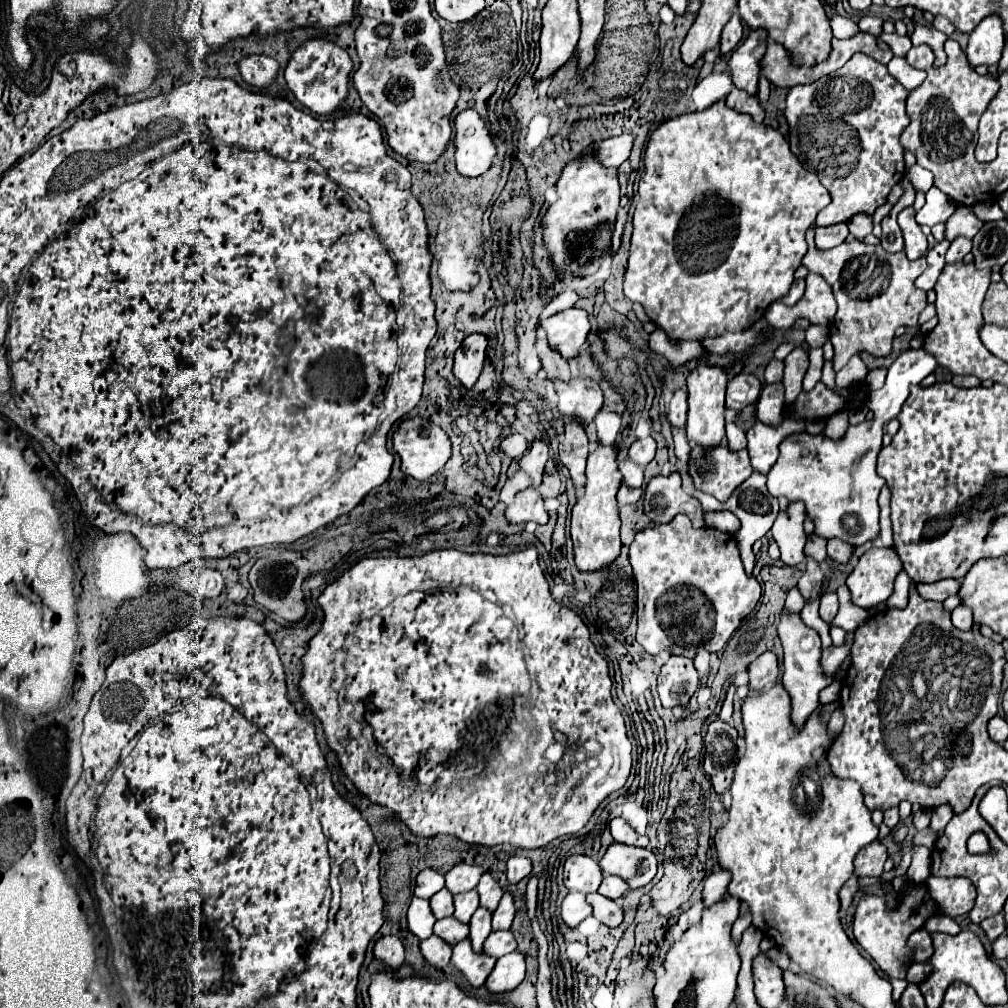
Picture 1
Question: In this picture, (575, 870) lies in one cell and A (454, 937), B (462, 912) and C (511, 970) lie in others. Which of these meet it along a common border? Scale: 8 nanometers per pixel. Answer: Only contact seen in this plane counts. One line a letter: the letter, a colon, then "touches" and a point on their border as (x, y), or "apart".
A: apart
B: apart
C: apart

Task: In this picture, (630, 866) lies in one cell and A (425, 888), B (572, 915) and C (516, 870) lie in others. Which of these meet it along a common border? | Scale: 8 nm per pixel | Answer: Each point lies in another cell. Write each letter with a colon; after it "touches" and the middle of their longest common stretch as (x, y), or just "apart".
A: apart
B: apart
C: apart

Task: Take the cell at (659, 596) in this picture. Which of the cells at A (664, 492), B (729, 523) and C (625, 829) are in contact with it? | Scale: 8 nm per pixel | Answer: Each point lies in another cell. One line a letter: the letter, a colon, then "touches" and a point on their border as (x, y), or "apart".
A: touches (686, 516)
B: touches (719, 530)
C: apart

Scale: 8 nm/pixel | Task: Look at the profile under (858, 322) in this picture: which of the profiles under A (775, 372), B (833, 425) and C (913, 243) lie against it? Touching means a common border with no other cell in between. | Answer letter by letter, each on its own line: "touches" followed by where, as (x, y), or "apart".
A: apart
B: apart
C: touches (912, 259)

